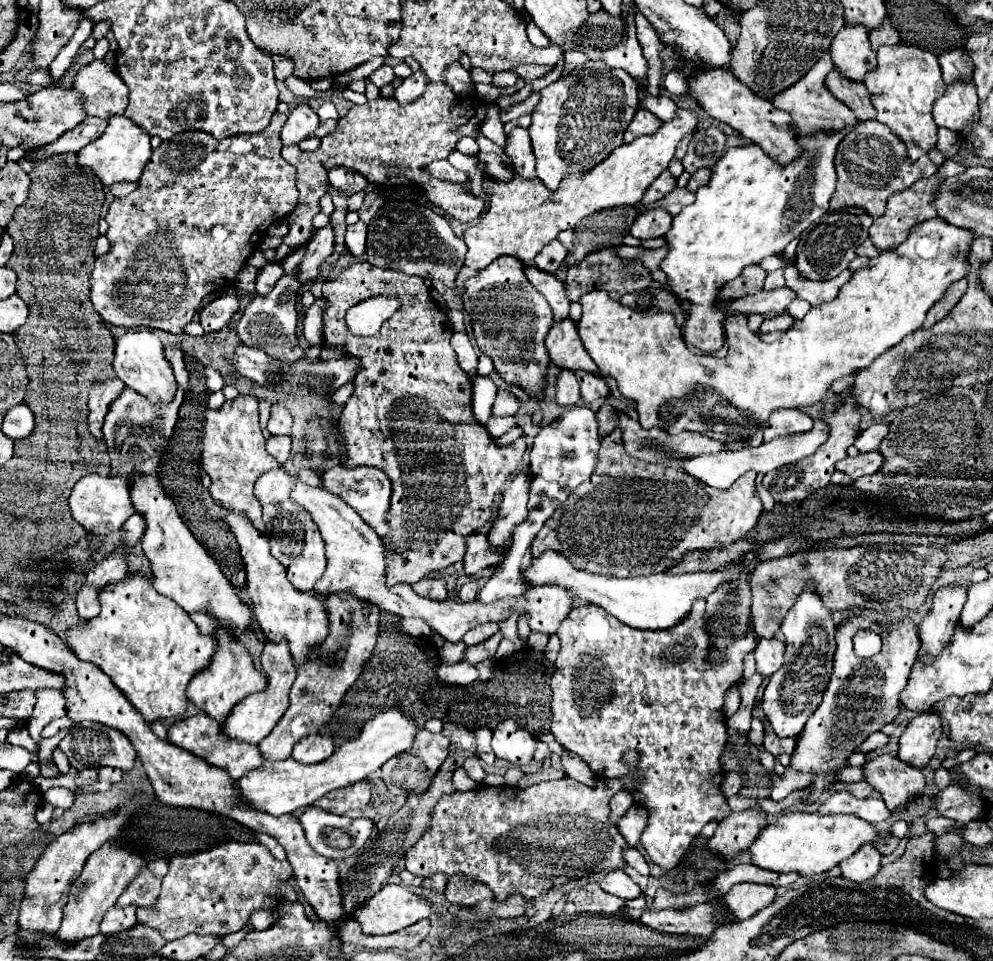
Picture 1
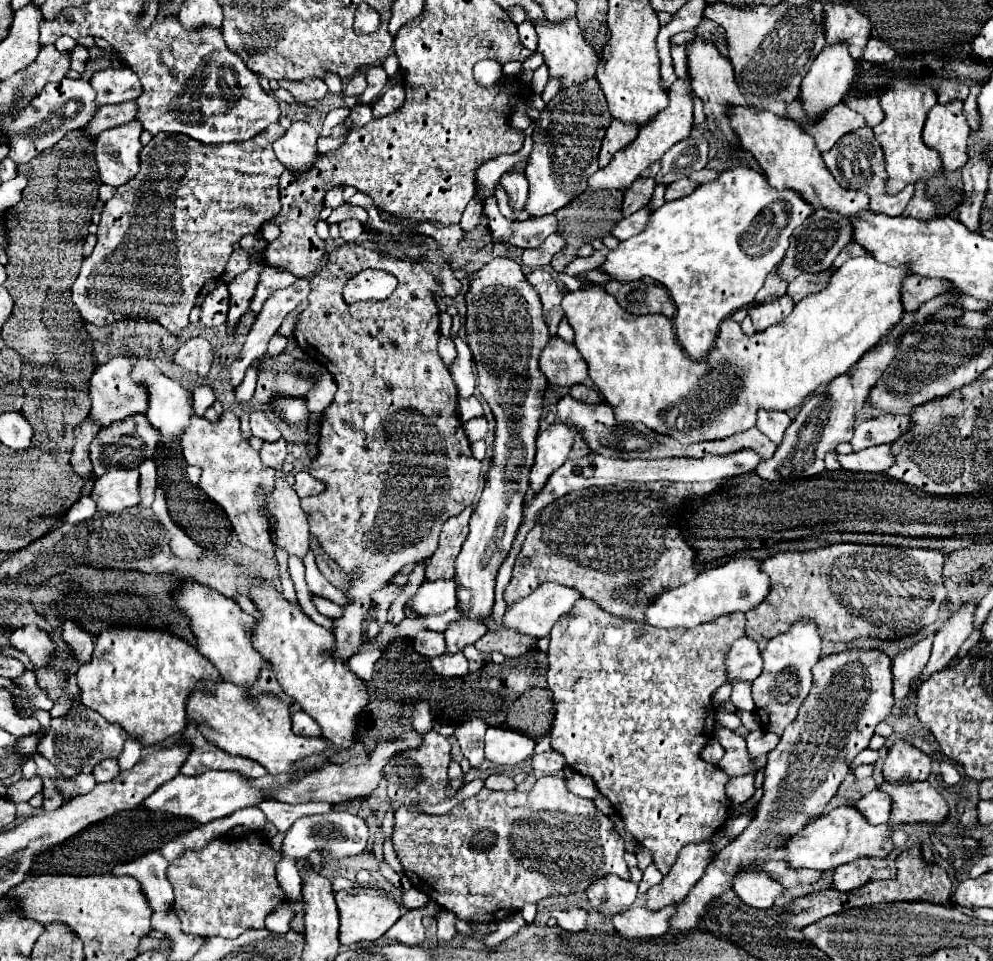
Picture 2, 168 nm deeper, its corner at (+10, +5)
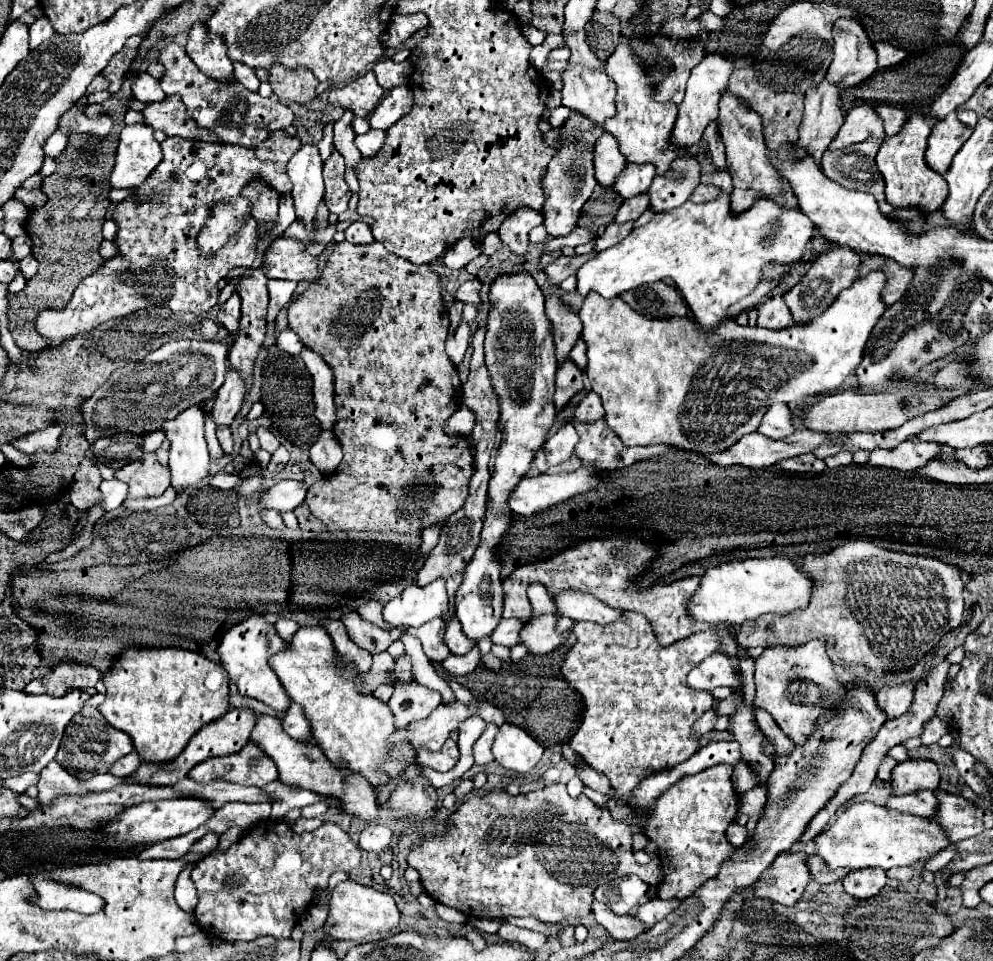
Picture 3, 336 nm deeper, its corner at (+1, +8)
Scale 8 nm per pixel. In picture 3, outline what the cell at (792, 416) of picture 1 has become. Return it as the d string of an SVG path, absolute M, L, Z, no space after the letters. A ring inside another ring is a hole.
M773 403L765 417L763 423L757 429L759 433L763 433L769 439L783 439L787 435L795 433L795 425L793 425L793 413L787 405L783 403Z

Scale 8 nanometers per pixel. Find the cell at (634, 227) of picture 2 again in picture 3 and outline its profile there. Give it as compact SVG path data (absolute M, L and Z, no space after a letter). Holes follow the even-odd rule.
M631 221L631 223L611 223L611 225L607 225L605 233L603 233L601 237L597 237L595 251L603 251L603 249L613 247L613 245L619 243L621 239L625 239L631 229L633 229L633 221Z

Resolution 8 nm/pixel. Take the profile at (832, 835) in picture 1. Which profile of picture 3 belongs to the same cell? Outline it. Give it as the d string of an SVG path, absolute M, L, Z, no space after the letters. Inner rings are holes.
M863 801L847 807L847 811L843 811L843 815L839 815L829 829L821 831L813 839L813 843L815 843L815 855L819 855L829 869L881 867L887 871L891 867L905 867L913 865L919 859L933 857L935 853L947 849L951 841L947 839L947 833L931 819L899 813Z

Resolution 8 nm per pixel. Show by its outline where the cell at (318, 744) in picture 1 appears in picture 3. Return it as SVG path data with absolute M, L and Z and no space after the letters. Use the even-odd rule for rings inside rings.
M291 703L291 707L287 709L287 715L283 719L283 729L293 739L309 739L311 729L307 727L307 717L305 717L303 707L299 707L297 703Z

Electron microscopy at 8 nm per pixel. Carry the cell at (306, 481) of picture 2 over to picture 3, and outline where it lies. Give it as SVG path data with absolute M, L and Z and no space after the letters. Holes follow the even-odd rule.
M289 479L289 481L279 481L267 493L263 493L261 503L267 509L287 513L287 511L295 511L295 507L299 507L305 501L305 495L307 495L307 485Z

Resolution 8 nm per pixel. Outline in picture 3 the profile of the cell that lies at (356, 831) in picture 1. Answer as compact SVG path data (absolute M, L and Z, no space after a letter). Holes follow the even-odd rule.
M369 823L359 835L359 847L365 851L385 851L391 849L393 831L387 825Z

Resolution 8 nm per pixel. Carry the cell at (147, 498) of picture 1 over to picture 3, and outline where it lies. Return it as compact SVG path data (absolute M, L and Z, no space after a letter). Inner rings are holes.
M249 615L245 621L239 621L231 629L227 629L227 633L223 635L217 647L217 653L219 653L221 665L229 673L231 681L239 687L241 695L253 697L273 707L275 711L285 711L291 705L291 697L283 689L275 671L267 665L267 659L273 653L281 651L283 647L285 647L285 641L277 635L277 631L273 631L273 627L261 615Z

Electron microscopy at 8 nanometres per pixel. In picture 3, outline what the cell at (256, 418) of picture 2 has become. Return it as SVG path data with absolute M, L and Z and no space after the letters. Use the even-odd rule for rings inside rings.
M259 427L259 429L257 429L257 437L259 437L259 441L261 441L261 449L265 449L265 451L269 451L269 453L273 453L273 451L279 447L277 437L275 437L267 427Z

